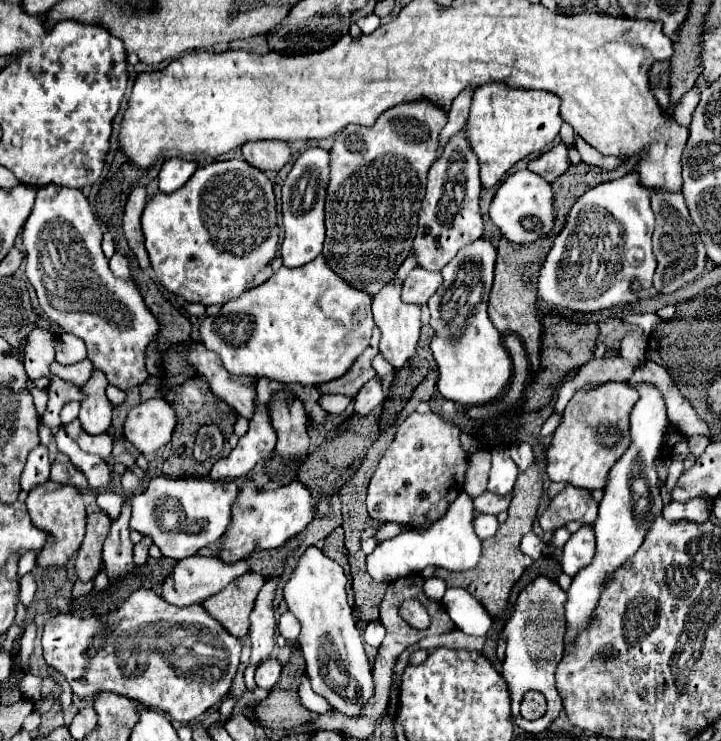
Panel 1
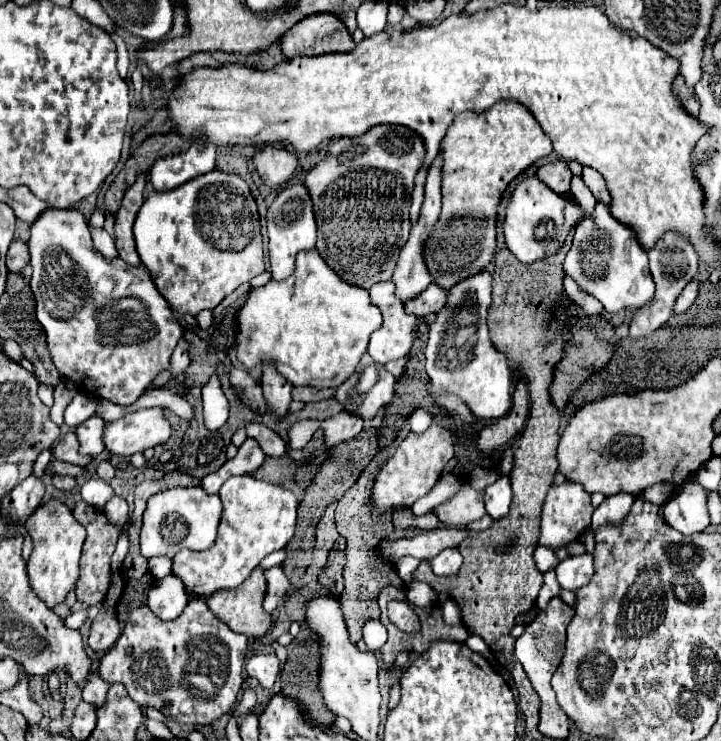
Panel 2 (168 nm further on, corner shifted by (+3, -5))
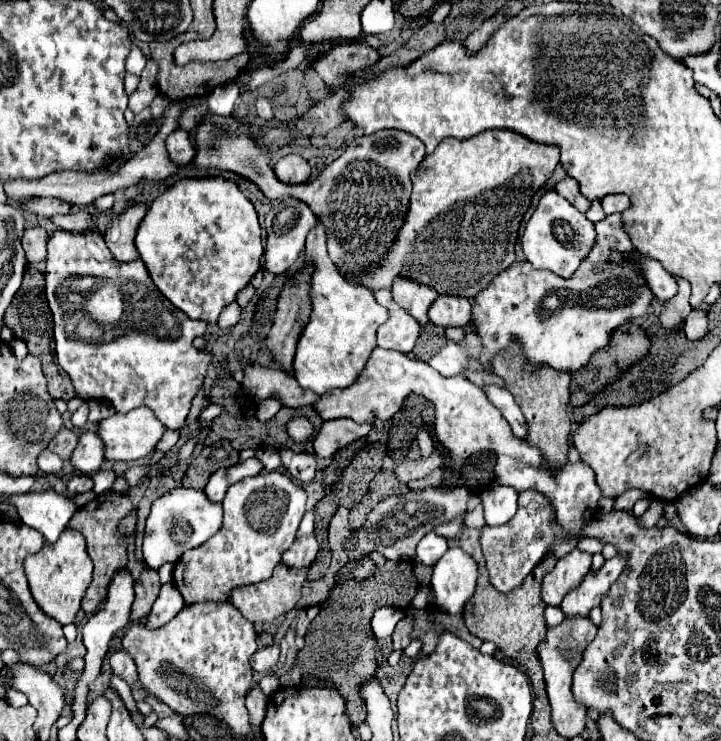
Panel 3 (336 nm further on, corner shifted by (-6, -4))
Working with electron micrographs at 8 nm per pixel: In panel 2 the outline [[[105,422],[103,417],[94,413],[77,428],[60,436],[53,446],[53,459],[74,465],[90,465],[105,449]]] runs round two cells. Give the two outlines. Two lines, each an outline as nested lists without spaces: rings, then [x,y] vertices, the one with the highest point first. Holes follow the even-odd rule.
[[[94,413],[84,423],[80,423],[73,429],[80,442],[81,454],[95,457],[102,453],[105,449],[105,422],[103,417]]]
[[[74,430],[60,436],[60,439],[54,444],[52,454],[54,460],[64,463],[87,466],[94,460],[94,456],[81,454],[79,451],[80,442]]]

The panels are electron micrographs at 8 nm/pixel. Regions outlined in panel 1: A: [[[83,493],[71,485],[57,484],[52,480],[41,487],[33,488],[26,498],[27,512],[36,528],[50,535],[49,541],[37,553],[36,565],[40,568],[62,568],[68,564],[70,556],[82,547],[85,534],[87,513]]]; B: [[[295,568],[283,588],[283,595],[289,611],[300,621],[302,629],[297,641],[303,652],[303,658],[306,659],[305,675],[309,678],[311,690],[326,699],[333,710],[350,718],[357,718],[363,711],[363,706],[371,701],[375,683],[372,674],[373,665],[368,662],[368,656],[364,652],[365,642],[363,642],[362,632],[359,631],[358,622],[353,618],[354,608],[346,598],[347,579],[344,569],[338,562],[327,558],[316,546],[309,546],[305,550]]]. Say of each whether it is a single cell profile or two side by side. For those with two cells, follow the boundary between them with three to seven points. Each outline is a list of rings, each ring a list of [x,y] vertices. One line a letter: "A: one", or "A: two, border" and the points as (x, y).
A: one
B: one

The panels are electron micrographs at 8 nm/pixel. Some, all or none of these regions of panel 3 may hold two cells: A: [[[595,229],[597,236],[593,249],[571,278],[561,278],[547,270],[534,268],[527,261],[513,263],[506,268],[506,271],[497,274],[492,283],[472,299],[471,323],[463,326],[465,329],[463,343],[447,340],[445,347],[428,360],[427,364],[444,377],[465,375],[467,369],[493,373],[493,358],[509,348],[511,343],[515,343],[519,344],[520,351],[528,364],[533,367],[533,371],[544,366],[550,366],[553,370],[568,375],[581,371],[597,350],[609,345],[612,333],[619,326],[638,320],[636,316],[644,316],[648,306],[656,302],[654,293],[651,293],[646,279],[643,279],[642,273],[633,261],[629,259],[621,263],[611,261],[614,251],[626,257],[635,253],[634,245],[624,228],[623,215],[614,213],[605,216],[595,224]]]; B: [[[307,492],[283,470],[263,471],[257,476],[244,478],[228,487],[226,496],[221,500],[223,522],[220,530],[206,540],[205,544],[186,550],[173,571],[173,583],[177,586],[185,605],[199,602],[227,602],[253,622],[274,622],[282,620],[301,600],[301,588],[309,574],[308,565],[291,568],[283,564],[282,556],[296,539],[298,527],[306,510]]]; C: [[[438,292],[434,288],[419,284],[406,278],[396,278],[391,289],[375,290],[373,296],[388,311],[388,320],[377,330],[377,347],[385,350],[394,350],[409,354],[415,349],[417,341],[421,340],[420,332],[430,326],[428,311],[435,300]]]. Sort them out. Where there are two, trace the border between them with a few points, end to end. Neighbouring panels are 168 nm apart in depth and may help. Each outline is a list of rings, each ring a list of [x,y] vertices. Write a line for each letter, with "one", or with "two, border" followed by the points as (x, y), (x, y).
A: two, border (471, 323), (470, 326), (481, 339), (481, 349), (477, 356), (477, 361), (483, 370)
B: two, border (280, 560), (265, 580), (237, 587), (229, 595), (229, 600)
C: two, border (391, 289), (393, 299), (413, 317), (422, 329)

